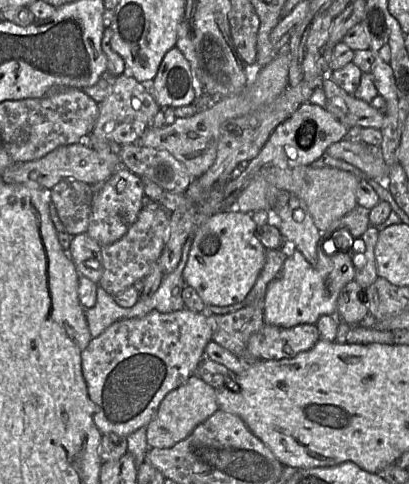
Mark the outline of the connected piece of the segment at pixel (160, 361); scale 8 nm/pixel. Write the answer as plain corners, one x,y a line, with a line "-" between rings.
183,308
181,310
171,313
161,313
158,310
153,310
149,314
133,319
123,319
110,325
105,331
102,332
98,337
92,338
88,347
82,353
82,372
85,378
88,395
94,404
94,424
101,432
101,434
116,433
122,437
128,437
140,428
146,428
149,422
153,419
160,403
164,397
174,389
178,388
186,382
186,380
196,375
198,366
205,357
205,348
211,341
212,331
208,323
208,313
196,313

